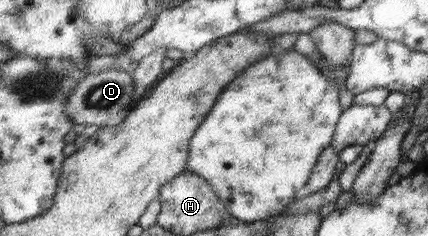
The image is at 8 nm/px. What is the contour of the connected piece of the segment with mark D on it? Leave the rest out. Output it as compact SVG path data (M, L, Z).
M106 69L100 73L89 74L84 80L78 82L78 86L72 90L72 94L66 100L66 115L74 121L74 124L109 126L111 123L119 121L140 98L142 97L138 97L134 93L132 72Z

